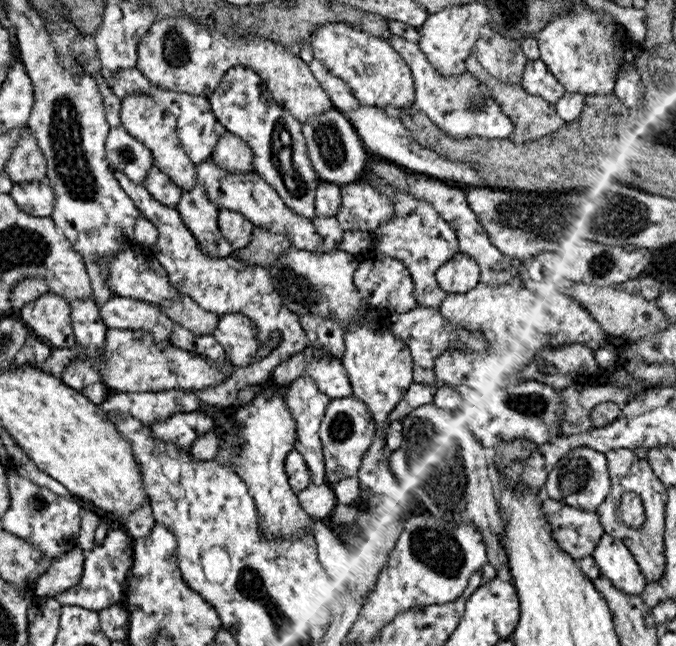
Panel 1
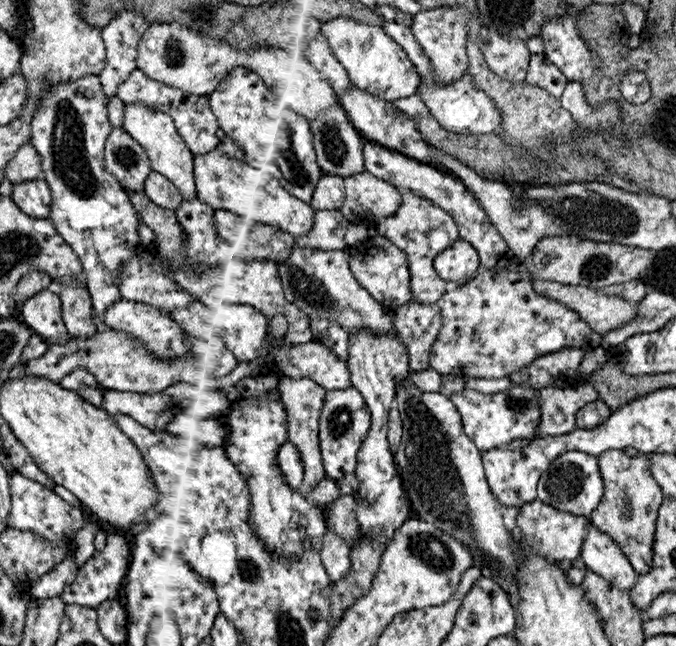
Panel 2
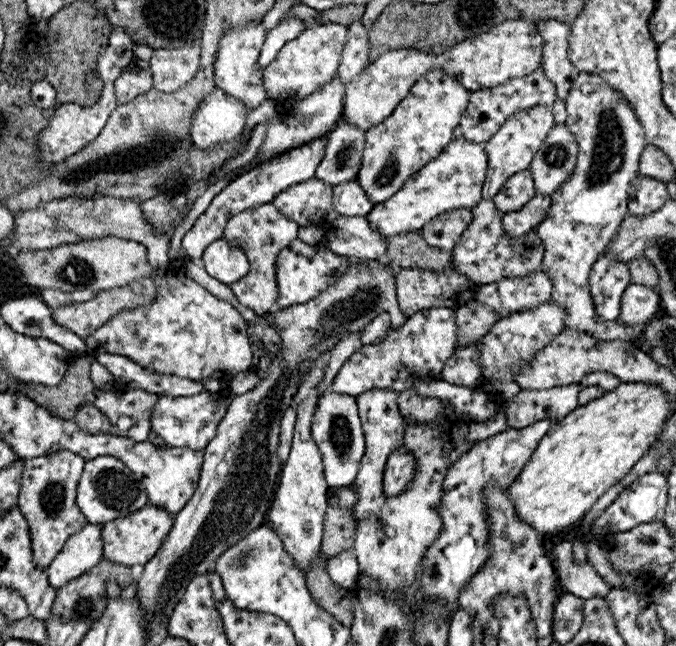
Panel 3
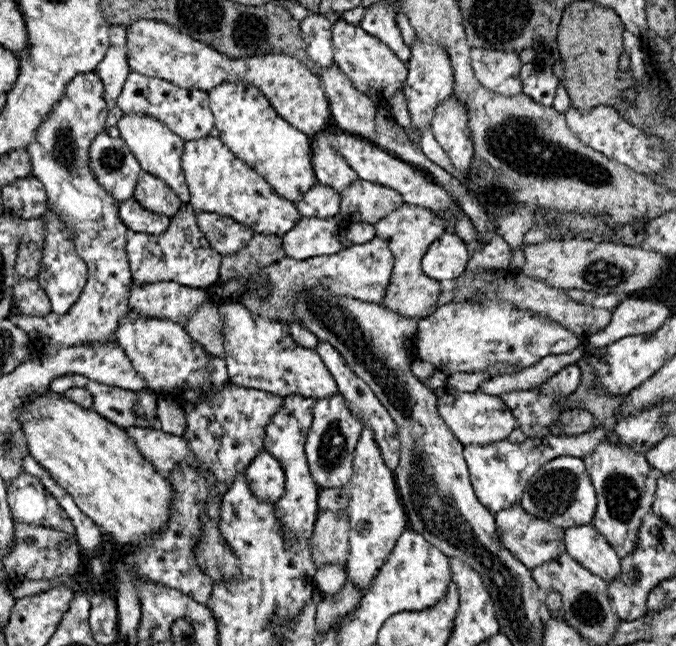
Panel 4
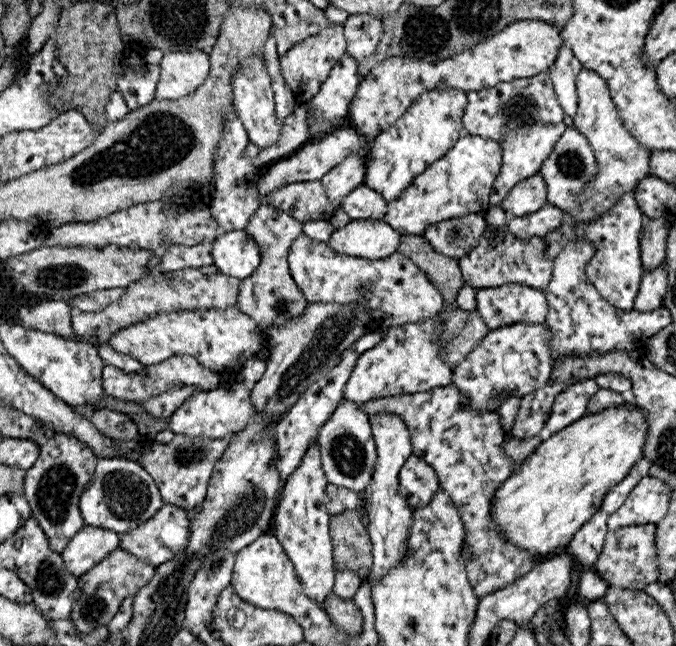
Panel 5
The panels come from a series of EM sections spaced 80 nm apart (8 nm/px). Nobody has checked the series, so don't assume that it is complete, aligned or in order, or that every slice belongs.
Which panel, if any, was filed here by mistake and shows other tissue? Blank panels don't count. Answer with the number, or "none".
none

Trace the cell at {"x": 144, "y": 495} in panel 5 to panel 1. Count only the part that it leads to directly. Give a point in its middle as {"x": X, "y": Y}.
{"x": 581, "y": 479}

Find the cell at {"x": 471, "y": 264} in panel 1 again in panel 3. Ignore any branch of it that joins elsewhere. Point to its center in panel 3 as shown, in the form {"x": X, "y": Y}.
{"x": 221, "y": 261}

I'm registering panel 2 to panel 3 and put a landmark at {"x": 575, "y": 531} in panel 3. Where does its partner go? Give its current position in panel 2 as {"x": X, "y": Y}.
{"x": 99, "y": 535}

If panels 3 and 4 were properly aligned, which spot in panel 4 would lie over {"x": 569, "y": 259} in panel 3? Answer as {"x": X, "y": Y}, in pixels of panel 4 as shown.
{"x": 106, "y": 259}

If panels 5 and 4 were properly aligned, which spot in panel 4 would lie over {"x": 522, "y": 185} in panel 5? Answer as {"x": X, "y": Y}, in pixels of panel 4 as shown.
{"x": 153, "y": 185}

